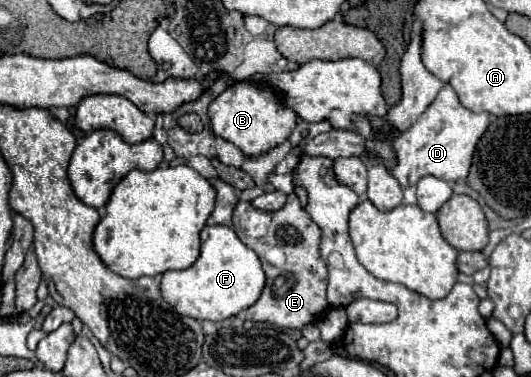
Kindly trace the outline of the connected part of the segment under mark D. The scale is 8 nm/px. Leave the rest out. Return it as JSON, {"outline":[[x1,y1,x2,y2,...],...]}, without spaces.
{"outline":[[444,85,438,97,430,103,430,107,418,117,418,121,404,133,398,133,392,139,396,151,396,165,390,167,394,177,400,181,402,187,408,183,416,183,424,175,434,175,444,181,458,181,464,179,470,161,476,149,478,139,490,125,488,113,474,113,466,109,460,101,456,91,450,85]]}

